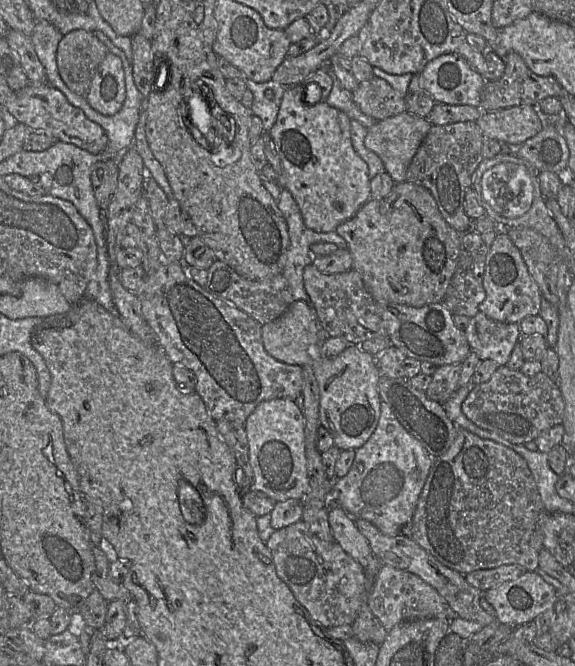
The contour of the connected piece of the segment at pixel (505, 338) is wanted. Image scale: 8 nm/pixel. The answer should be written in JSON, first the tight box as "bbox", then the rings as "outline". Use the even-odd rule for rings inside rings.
{"bbox":[464,311,522,366],"outline":[[[479,311],[464,329],[470,349],[480,360],[506,366],[522,336],[518,324],[500,322]]]}

